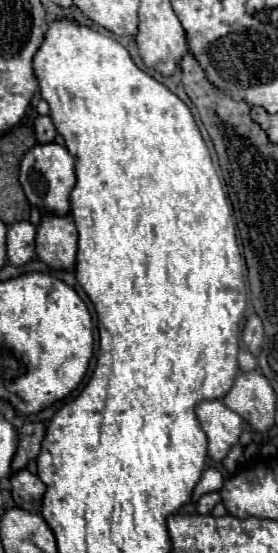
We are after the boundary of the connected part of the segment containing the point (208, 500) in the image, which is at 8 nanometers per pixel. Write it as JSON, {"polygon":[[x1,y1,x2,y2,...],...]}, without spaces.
{"polygon":[[218,491,206,493,206,495,200,497,200,501,196,503,196,513,200,513,200,515,208,515,208,513,214,509,214,505,220,503,220,501,222,501,222,497,220,497]]}

